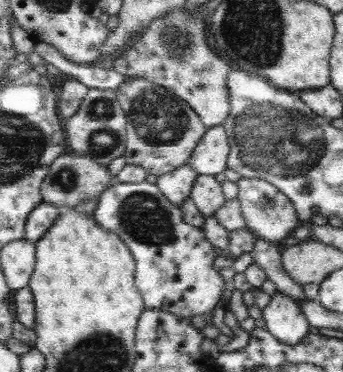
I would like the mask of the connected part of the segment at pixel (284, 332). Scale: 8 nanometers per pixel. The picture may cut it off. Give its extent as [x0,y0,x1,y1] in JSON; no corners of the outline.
[262,293,310,345]

